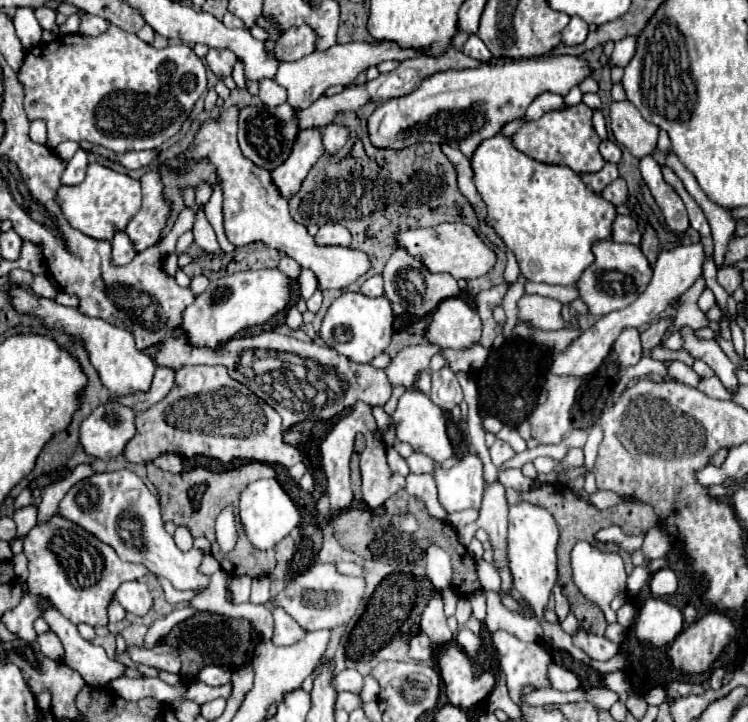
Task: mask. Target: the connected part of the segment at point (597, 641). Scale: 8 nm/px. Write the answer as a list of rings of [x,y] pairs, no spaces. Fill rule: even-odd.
[[[578,628],[578,634],[574,636],[574,644],[578,648],[582,648],[592,660],[600,660],[600,662],[610,660],[620,650],[620,646],[610,642],[608,638],[596,636],[596,634],[588,634],[586,630],[580,630],[580,628]]]

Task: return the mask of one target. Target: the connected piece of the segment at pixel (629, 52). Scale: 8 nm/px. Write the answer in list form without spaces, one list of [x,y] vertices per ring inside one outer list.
[[[626,36],[620,42],[616,42],[614,52],[610,54],[608,66],[610,68],[616,68],[616,66],[624,68],[632,60],[632,56],[636,54],[636,42],[638,42],[638,36]]]

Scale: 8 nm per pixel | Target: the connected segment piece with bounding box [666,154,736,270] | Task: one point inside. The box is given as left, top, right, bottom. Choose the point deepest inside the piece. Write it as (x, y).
(722, 224)

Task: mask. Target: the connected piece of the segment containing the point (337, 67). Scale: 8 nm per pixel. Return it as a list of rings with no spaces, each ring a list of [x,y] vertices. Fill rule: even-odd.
[[[356,42],[336,44],[332,50],[326,50],[324,54],[314,52],[310,56],[304,56],[304,58],[296,60],[296,62],[280,62],[276,82],[282,88],[286,88],[288,102],[294,108],[304,110],[312,102],[316,102],[328,90],[328,86],[334,86],[334,84],[348,86],[368,66],[376,66],[384,60],[406,60],[410,56],[416,58],[418,54],[420,52],[416,52],[416,50],[396,50],[396,46],[392,46],[392,42],[384,42],[384,46],[376,46],[376,42],[372,42],[372,44],[364,44],[364,42],[362,44],[356,44]]]

